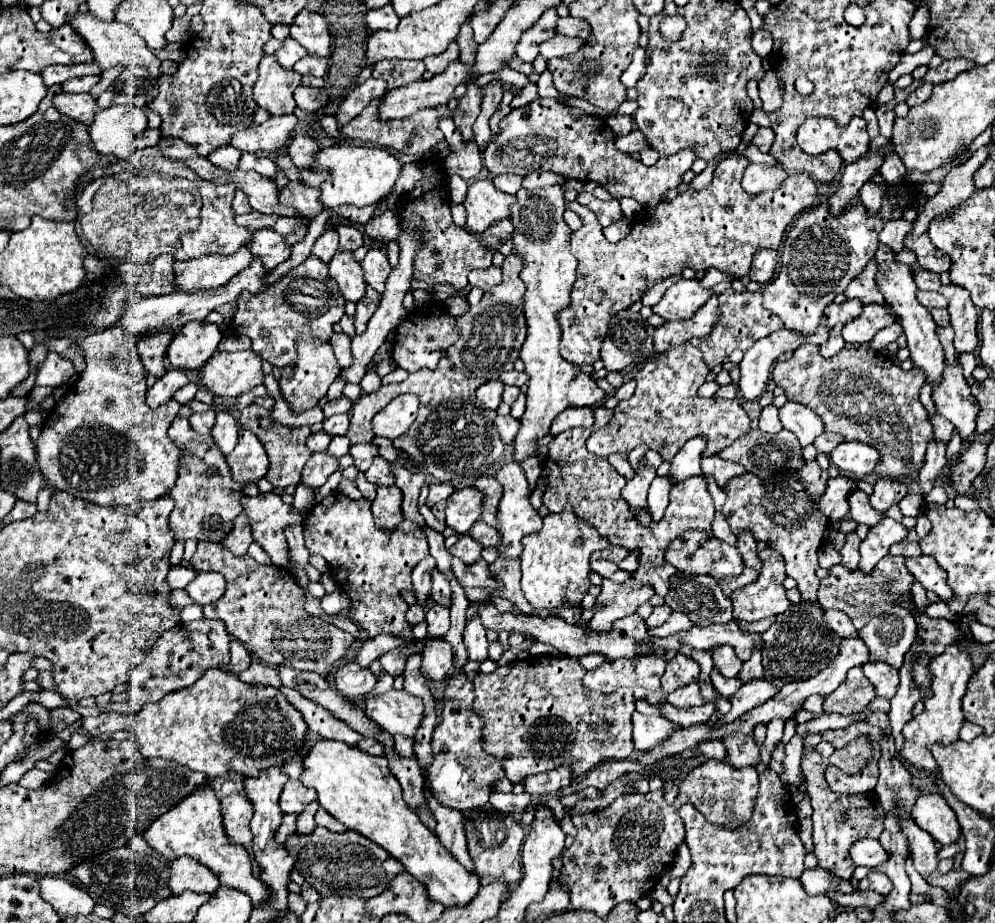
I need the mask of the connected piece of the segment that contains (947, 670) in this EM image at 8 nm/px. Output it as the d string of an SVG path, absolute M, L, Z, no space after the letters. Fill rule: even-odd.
M949 646L949 650L945 650L945 654L937 656L929 664L929 670L933 674L933 682L931 682L933 696L925 700L925 710L919 716L915 716L909 724L905 724L905 730L903 730L905 746L901 750L901 756L913 766L917 766L929 774L937 774L937 764L935 764L935 758L931 756L929 744L949 746L951 742L955 742L959 738L959 730L965 722L963 712L961 712L961 698L963 698L963 694L967 690L967 682L973 674L973 664L969 662L967 654L959 652L959 646Z

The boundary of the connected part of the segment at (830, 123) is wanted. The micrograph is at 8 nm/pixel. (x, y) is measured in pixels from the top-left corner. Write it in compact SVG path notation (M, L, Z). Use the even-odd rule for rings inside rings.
M807 118L797 130L797 144L803 152L817 156L827 150L839 152L845 164L855 162L869 150L869 136L863 118L851 118L847 126L839 126L833 118Z

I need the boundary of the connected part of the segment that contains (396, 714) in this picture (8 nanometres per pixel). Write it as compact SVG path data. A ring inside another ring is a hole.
M389 690L383 694L365 694L365 714L373 718L389 734L405 734L413 738L421 724L421 698L405 690Z

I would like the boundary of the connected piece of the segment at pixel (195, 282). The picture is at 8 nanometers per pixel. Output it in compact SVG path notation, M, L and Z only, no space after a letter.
M243 246L243 250L237 250L233 256L201 256L193 260L177 260L173 264L175 274L175 288L179 292L191 294L197 290L217 290L223 284L227 284L239 270L249 266L249 260L253 260L253 254L249 254L249 248Z

